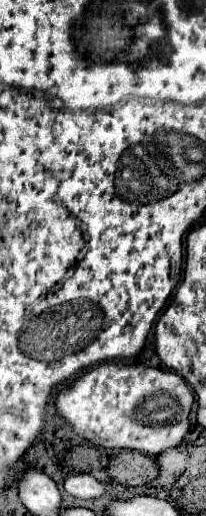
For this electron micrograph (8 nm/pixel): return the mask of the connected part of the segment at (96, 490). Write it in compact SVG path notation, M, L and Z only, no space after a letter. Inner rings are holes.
M80 473L80 475L68 475L64 479L64 491L78 499L94 499L106 491L106 485L96 481L92 475Z

